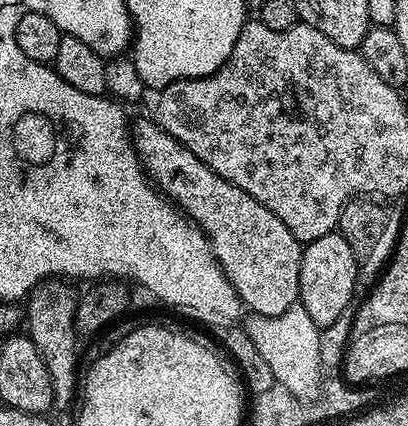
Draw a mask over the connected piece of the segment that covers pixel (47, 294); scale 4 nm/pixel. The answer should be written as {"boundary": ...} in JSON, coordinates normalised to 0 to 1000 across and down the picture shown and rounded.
{"boundary":[[[123,653],[91,669],[66,697],[66,786],[96,822],[105,850],[115,859],[115,878],[130,908],[130,944],[145,960],[159,958],[179,939],[179,918],[194,911],[194,873],[189,883],[189,709],[191,688],[179,688],[181,669],[150,653]]]}

